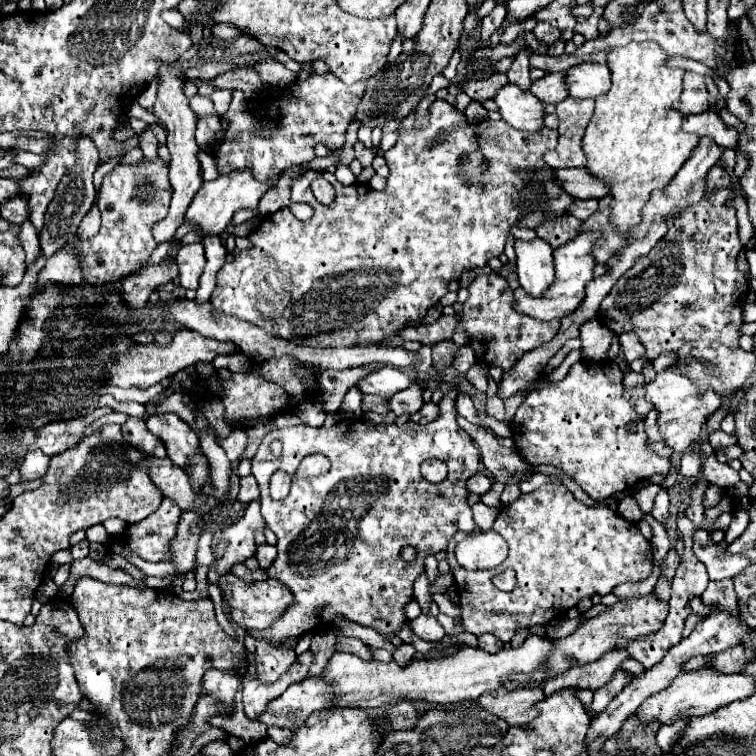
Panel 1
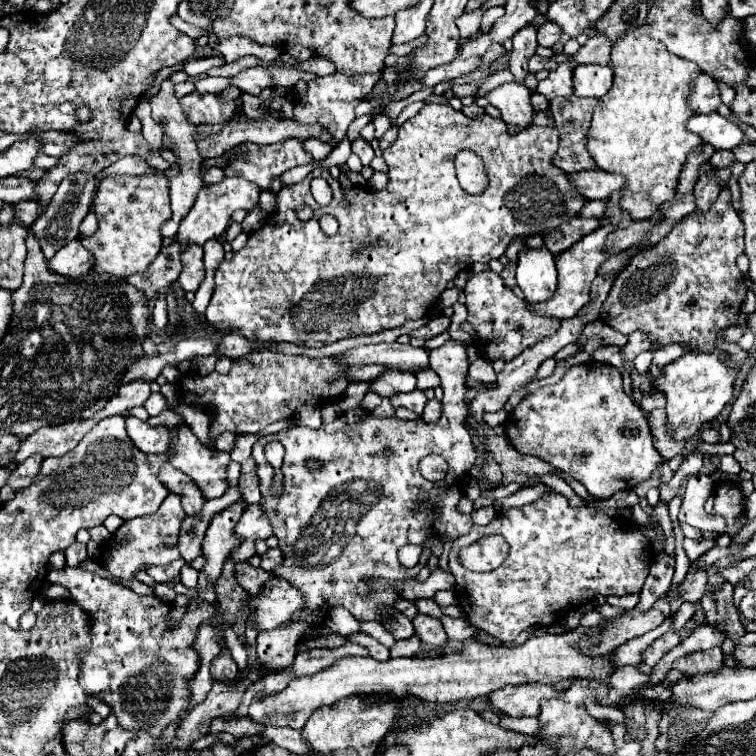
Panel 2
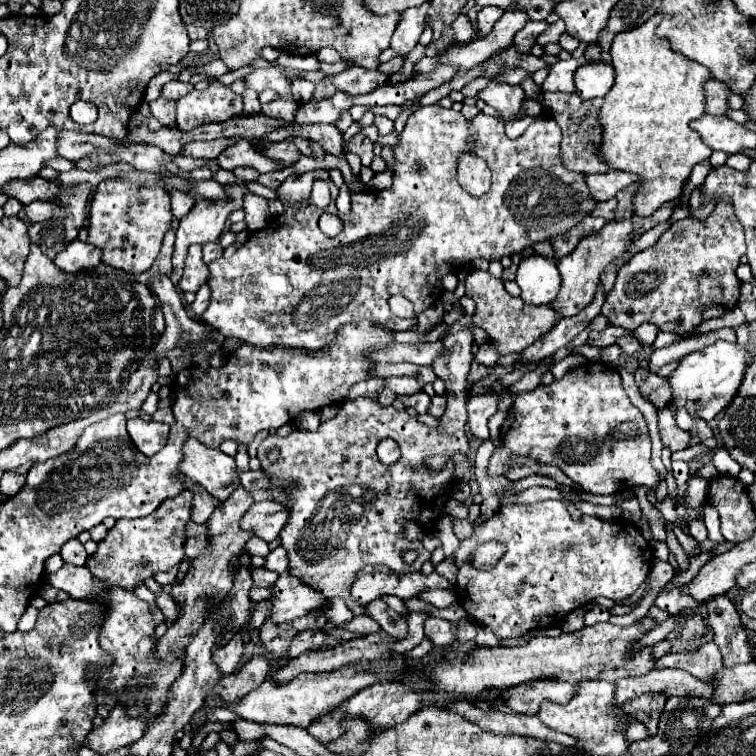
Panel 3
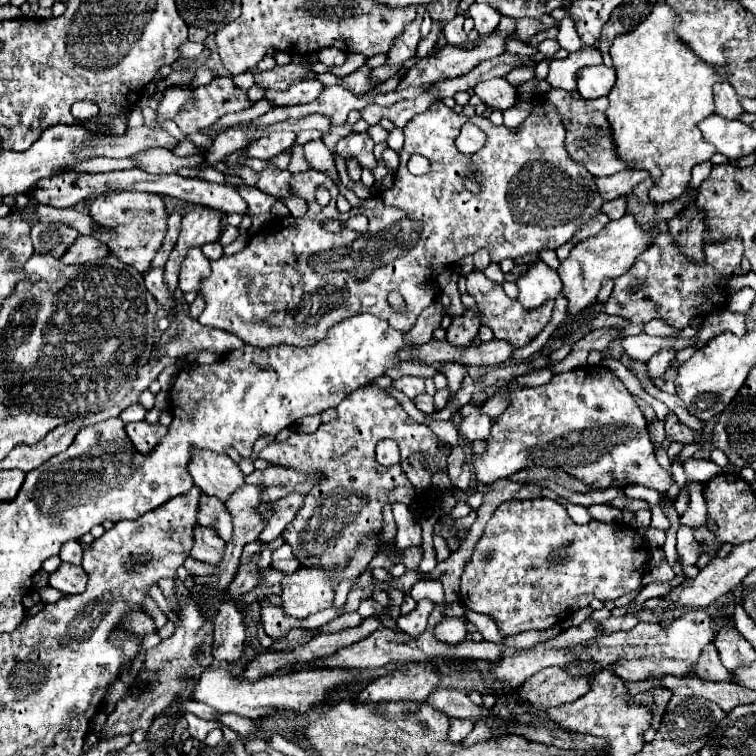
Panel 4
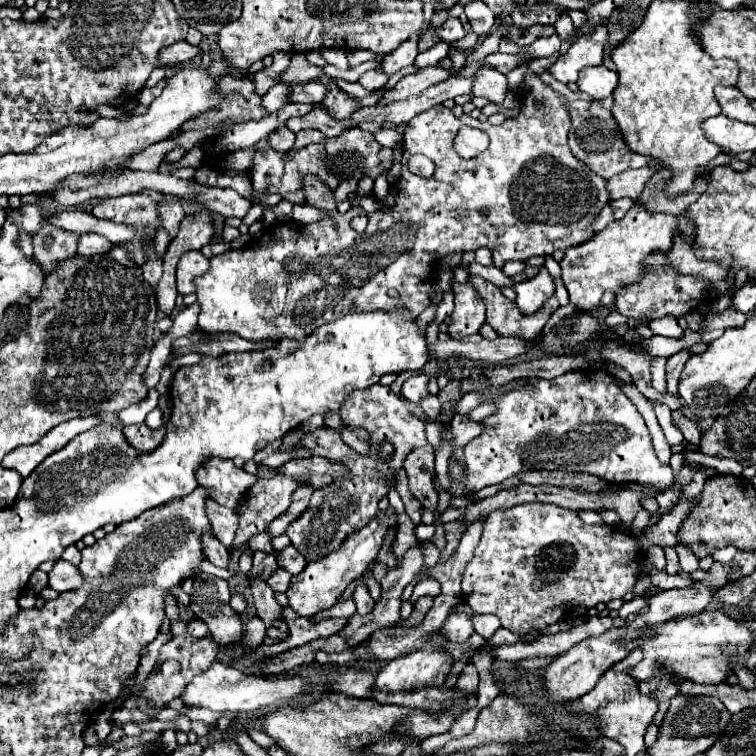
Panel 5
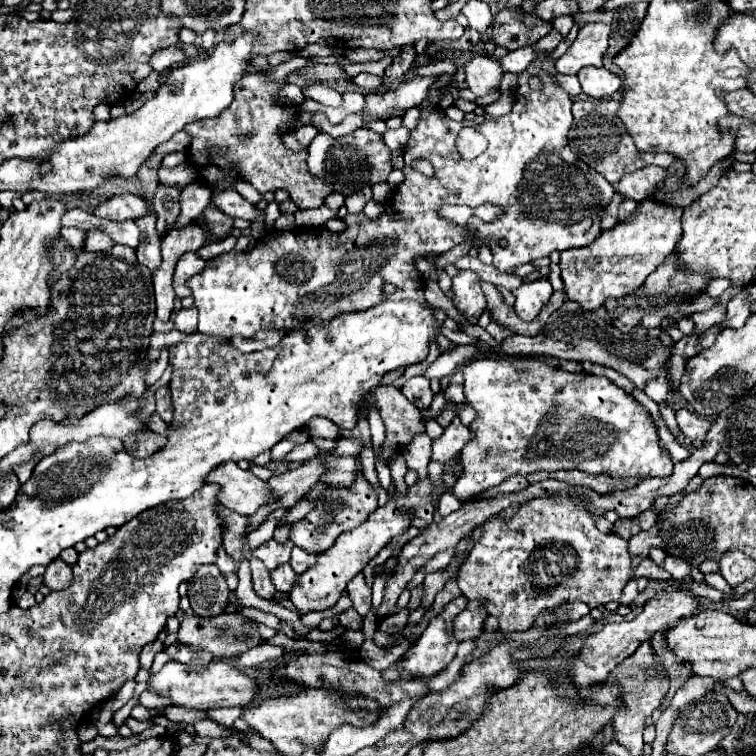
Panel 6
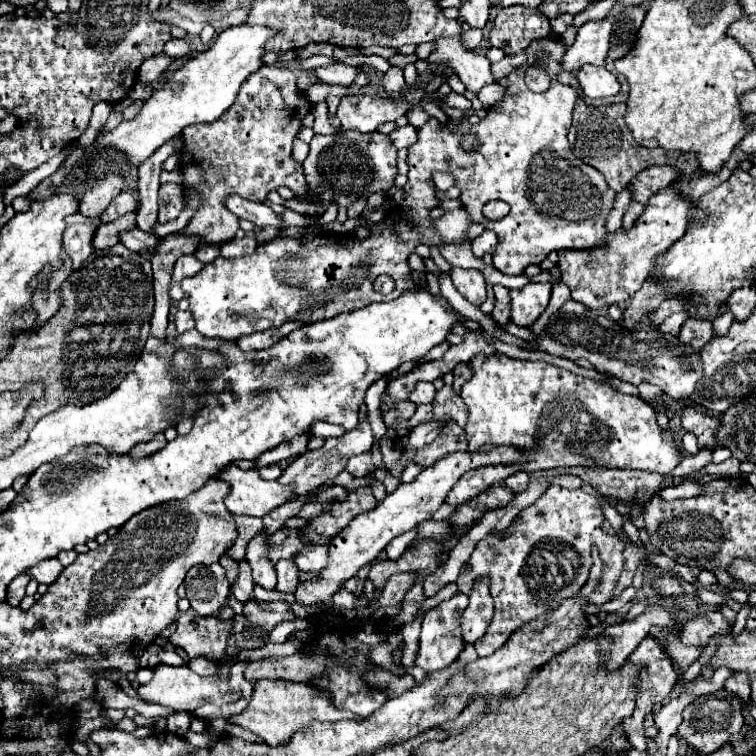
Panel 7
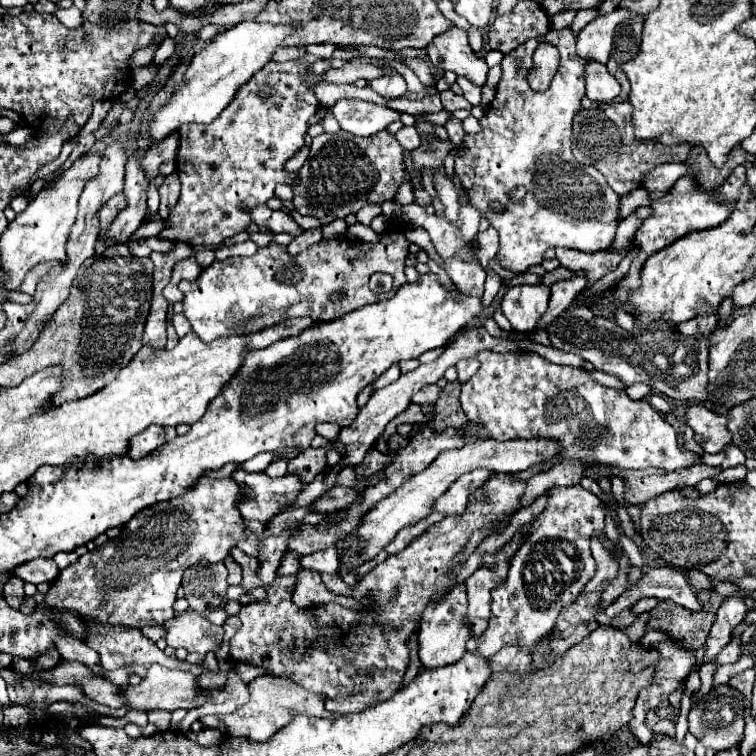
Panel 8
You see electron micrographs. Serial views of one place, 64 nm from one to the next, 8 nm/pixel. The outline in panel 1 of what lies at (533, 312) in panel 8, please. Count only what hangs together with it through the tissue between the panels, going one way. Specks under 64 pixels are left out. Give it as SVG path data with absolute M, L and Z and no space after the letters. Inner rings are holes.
M534 238L516 240L514 250L520 286L532 296L540 296L552 284L554 278L552 248L542 238Z

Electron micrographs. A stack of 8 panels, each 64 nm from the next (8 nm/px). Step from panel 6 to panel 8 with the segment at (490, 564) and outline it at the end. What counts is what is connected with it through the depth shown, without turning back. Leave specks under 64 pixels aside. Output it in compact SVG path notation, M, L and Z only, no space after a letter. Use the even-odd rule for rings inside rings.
M554 486L546 492L546 496L548 496L546 508L538 514L536 520L530 522L528 536L524 538L522 546L516 550L514 558L510 558L506 580L492 590L492 618L488 622L486 632L480 636L477 646L478 652L484 658L494 656L506 644L532 646L538 638L542 638L554 626L562 606L578 598L580 590L596 572L596 562L590 554L590 538L598 536L604 542L602 530L604 530L604 516L606 516L598 496L584 490L582 486L568 486L568 488Z

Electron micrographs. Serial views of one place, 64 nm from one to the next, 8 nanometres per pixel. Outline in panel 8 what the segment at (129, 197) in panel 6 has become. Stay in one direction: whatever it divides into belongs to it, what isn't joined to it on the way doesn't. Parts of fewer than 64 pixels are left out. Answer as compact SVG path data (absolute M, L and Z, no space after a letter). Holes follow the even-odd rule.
M116 194L114 198L110 198L108 200L108 204L100 210L100 228L102 226L110 226L112 224L112 220L122 212L126 208L126 198L124 198L124 194Z

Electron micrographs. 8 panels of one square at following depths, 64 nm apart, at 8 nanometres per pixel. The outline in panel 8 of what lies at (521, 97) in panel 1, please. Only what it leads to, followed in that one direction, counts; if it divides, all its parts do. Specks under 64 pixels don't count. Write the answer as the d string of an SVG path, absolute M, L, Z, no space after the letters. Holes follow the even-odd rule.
M454 26L448 34L440 34L428 46L428 58L436 68L452 70L454 74L470 80L474 86L484 86L488 78L488 64L476 56L468 44L468 34Z

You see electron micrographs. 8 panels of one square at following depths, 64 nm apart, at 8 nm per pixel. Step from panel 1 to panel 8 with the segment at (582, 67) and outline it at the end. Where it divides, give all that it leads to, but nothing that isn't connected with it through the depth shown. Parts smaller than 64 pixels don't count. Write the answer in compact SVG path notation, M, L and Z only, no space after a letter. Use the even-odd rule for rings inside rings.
M588 62L584 70L584 80L586 96L590 100L614 100L620 94L620 84L604 64Z

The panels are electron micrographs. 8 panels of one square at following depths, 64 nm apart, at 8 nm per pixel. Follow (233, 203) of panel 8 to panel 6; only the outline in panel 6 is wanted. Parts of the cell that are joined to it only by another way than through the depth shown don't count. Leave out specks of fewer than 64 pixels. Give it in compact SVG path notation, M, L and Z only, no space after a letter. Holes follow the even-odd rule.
M248 74L240 78L234 86L232 104L224 108L220 116L184 126L184 130L192 136L188 162L196 166L202 180L212 184L212 190L232 188L232 182L236 178L244 178L254 184L260 194L286 190L298 208L318 208L324 204L324 198L330 194L332 186L322 178L310 174L306 164L307 151L294 154L284 146L282 134L294 126L300 112L296 106L272 104L272 96L278 92L278 88L280 82L268 82L264 74ZM244 132L250 132L252 136L242 138ZM210 166L222 172L210 172ZM208 206L204 210L204 216L200 218L200 222L212 232L214 238L226 238L230 228L232 228L232 218L228 218L226 214L220 214L220 210Z

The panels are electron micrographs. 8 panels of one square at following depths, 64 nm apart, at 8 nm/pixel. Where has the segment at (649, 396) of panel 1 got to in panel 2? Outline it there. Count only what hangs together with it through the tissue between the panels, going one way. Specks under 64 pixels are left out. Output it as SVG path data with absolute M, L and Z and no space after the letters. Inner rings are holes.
M686 352L686 354L682 354L678 360L674 360L674 362L670 362L670 364L664 366L662 376L658 376L658 378L652 380L652 392L666 396L666 408L664 408L664 410L666 410L666 426L668 426L668 430L672 432L672 436L674 436L676 442L686 442L686 440L690 440L692 436L696 436L696 434L700 432L700 428L702 428L704 424L712 422L712 420L720 414L720 410L728 404L728 400L730 400L732 394L734 394L734 378L736 378L736 370L726 368L726 366L720 362L718 354Z

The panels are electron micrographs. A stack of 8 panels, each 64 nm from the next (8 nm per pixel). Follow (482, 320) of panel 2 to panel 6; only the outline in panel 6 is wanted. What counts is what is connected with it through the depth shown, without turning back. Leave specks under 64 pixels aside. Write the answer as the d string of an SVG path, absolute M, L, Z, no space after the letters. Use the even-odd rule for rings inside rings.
M480 282L480 286L482 286L482 292L484 292L486 300L488 300L488 310L490 310L492 320L506 326L508 330L512 330L516 334L524 334L524 336L536 336L540 332L540 328L546 324L548 316L554 310L558 310L562 306L562 302L566 300L566 292L554 292L552 298L548 300L548 304L540 310L540 314L532 322L524 322L524 320L520 320L516 316L514 308L504 302L504 298L500 296L500 292L498 292L498 288L494 284Z

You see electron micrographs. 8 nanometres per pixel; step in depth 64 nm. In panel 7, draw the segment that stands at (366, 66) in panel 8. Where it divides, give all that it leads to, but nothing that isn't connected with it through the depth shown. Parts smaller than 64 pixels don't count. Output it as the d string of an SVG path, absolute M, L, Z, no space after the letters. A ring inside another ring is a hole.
M334 62L334 64L328 64L328 66L322 66L322 68L316 68L314 70L316 78L320 82L326 82L326 84L342 84L342 86L350 86L356 78L356 68L352 66L346 66L342 62Z

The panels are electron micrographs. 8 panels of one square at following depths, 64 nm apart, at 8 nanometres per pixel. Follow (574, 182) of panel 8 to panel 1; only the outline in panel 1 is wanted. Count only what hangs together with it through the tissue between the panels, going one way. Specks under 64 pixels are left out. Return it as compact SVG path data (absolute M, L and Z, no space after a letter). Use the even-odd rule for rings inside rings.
M436 100L432 106L430 106L430 118L428 118L428 128L426 130L410 130L406 134L402 134L398 138L398 142L388 150L384 152L384 158L386 162L390 164L390 176L388 176L388 186L378 192L378 190L372 190L366 186L342 186L334 176L330 176L328 172L316 172L316 170L308 170L304 176L296 178L292 182L292 202L304 202L304 204L310 204L314 208L314 216L306 222L300 222L292 212L290 208L282 208L270 216L266 216L262 220L262 224L252 230L248 234L248 240L250 240L250 248L242 250L240 256L234 258L234 262L230 264L224 264L220 268L220 274L218 274L218 282L216 282L216 288L212 292L212 306L216 312L224 312L224 314L232 314L240 320L248 320L268 332L274 332L278 334L280 338L286 338L290 342L296 342L296 344L302 344L302 346L310 346L310 348L336 348L336 346L378 346L386 336L392 336L396 330L402 330L404 326L408 326L408 322L422 322L426 318L426 312L428 308L432 308L434 304L438 304L438 300L448 292L448 284L454 280L454 278L460 278L462 272L466 270L474 270L474 268L482 268L486 264L488 258L492 256L500 256L502 250L504 250L504 244L506 244L506 238L510 234L510 228L512 226L526 226L526 228L536 228L540 226L540 222L546 222L546 220L552 220L552 218L560 218L568 212L568 206L574 202L572 196L568 196L560 184L554 180L552 176L552 168L546 166L546 162L542 160L544 156L544 150L552 150L556 146L556 140L558 140L558 132L556 130L540 130L540 132L522 132L522 130L516 130L512 126L508 126L504 120L500 122L492 122L492 120L484 120L484 122L478 122L478 124L470 124L470 122L462 122L464 118L456 112L456 108L452 104L448 104L446 100ZM456 126L456 128L454 128ZM438 130L448 130L450 136L438 144L438 146L428 146L428 140L432 136L436 136ZM472 132L476 132L476 144L472 146ZM468 156L476 156L476 162L472 162L472 158ZM482 160L488 160L490 164L490 170L480 174L480 164ZM518 170L518 172L516 172ZM462 174L468 176L468 182L462 178ZM314 178L326 178L332 182L332 186L336 188L336 198L330 206L324 206L320 204L312 190L310 190L310 182ZM484 182L486 188L480 188L480 184Z

